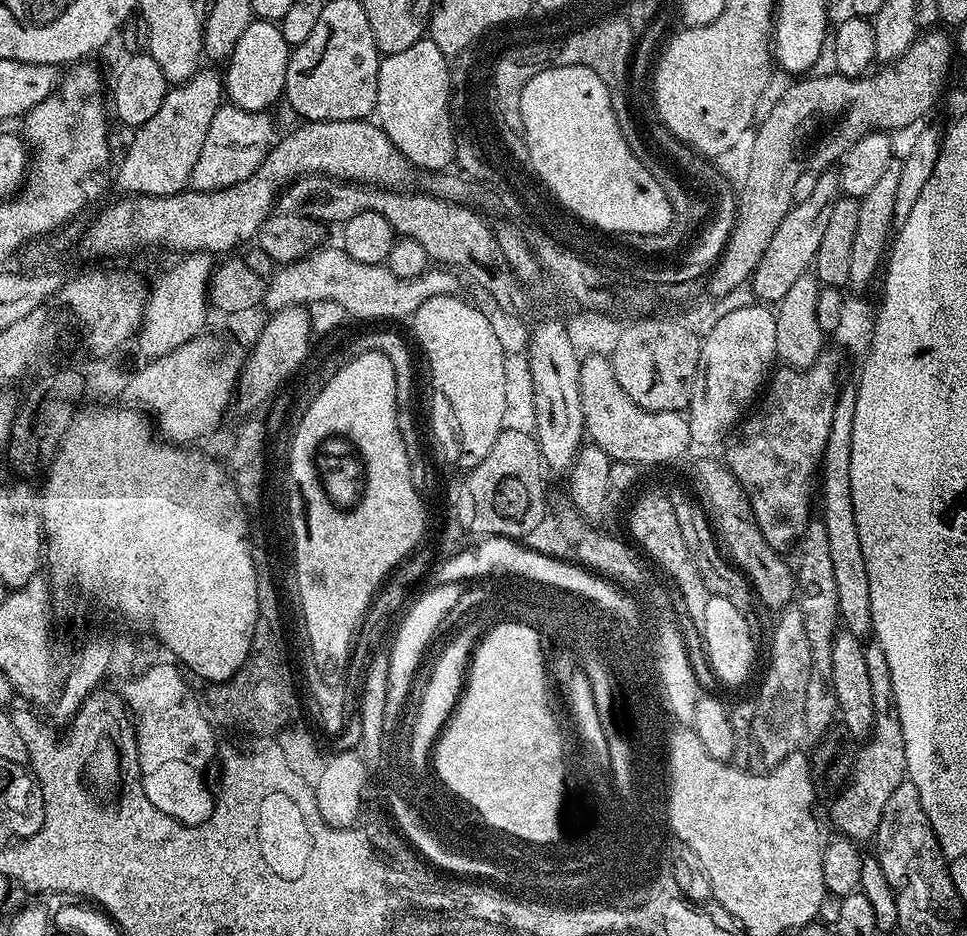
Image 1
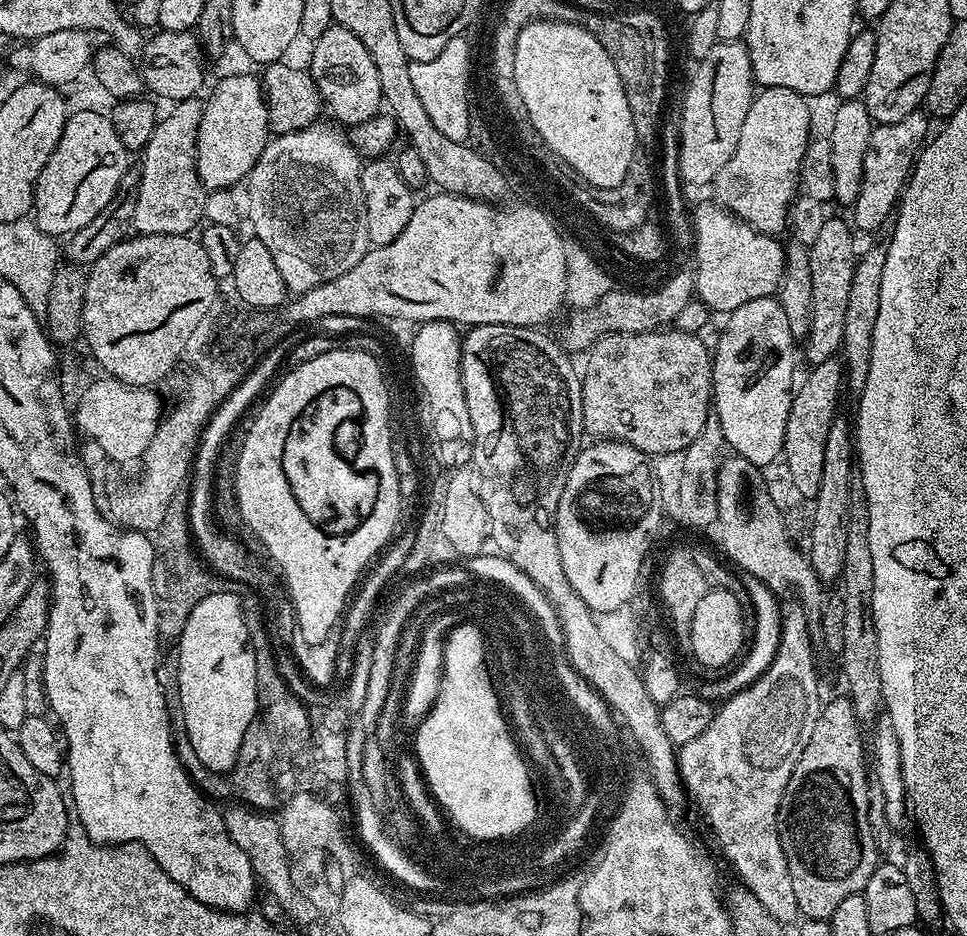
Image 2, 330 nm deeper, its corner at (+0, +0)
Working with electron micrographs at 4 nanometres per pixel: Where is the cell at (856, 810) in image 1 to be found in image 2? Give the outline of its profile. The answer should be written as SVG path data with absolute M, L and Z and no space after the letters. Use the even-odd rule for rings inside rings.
M841 698L832 700L820 709L818 722L814 722L814 734L810 734L810 742L806 742L806 750L802 750L802 758L798 758L798 766L794 766L794 774L790 774L790 782L782 794L782 802L778 810L778 834L782 842L782 850L786 854L786 866L790 870L790 886L794 886L794 902L798 902L800 916L806 920L831 920L834 910L845 898L850 898L863 893L866 882L870 882L870 874L874 874L878 863L876 851L878 845L874 834L870 830L868 821L868 786L870 783L870 764L866 759L866 736L862 733L862 725L859 718L854 714L854 706L851 700Z

